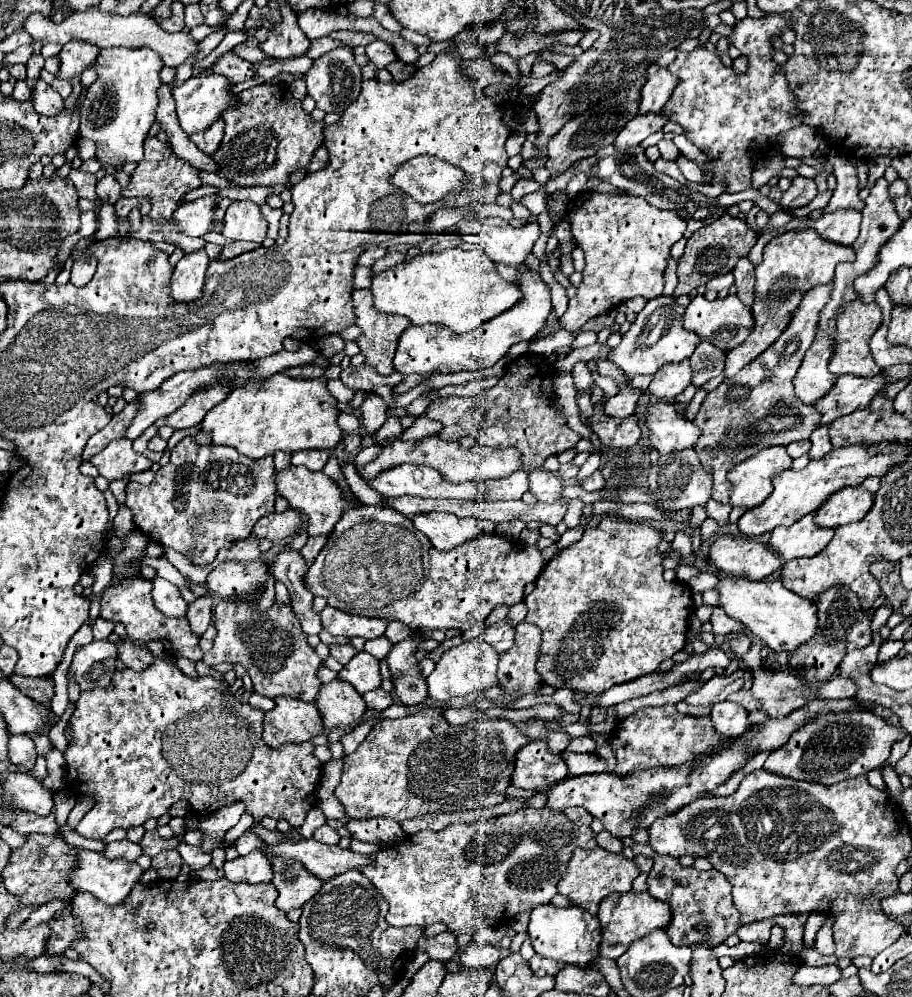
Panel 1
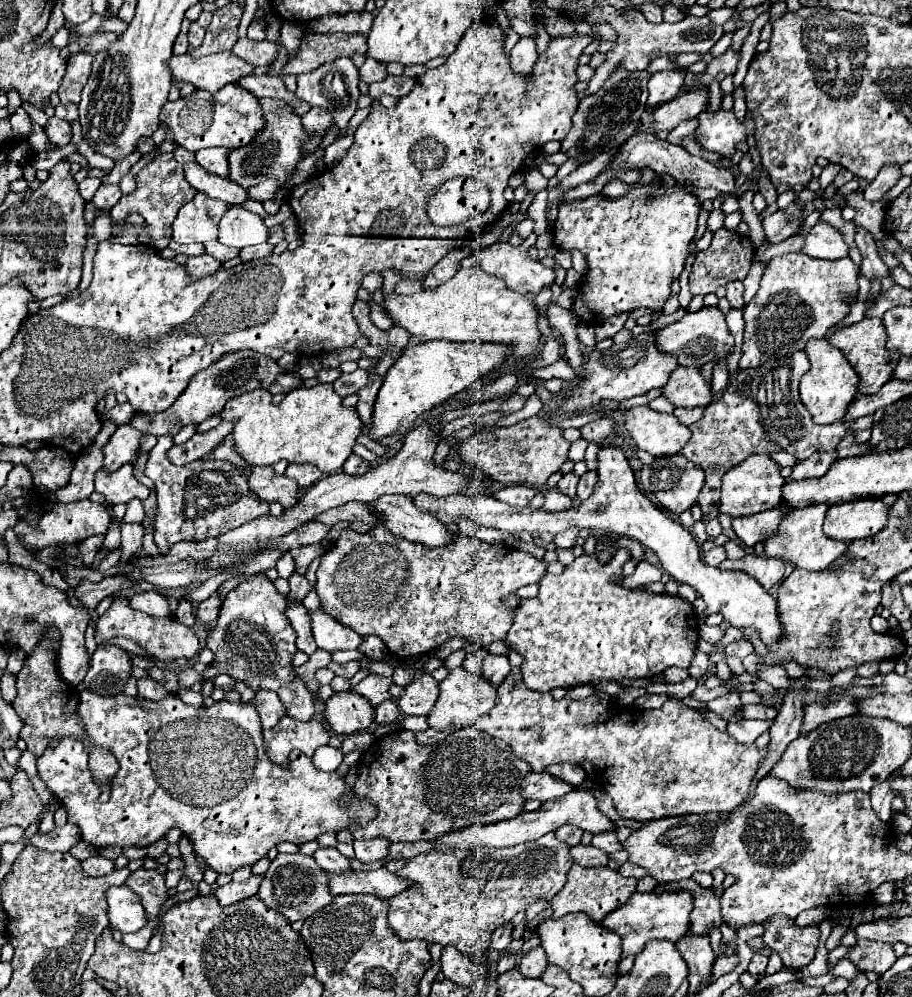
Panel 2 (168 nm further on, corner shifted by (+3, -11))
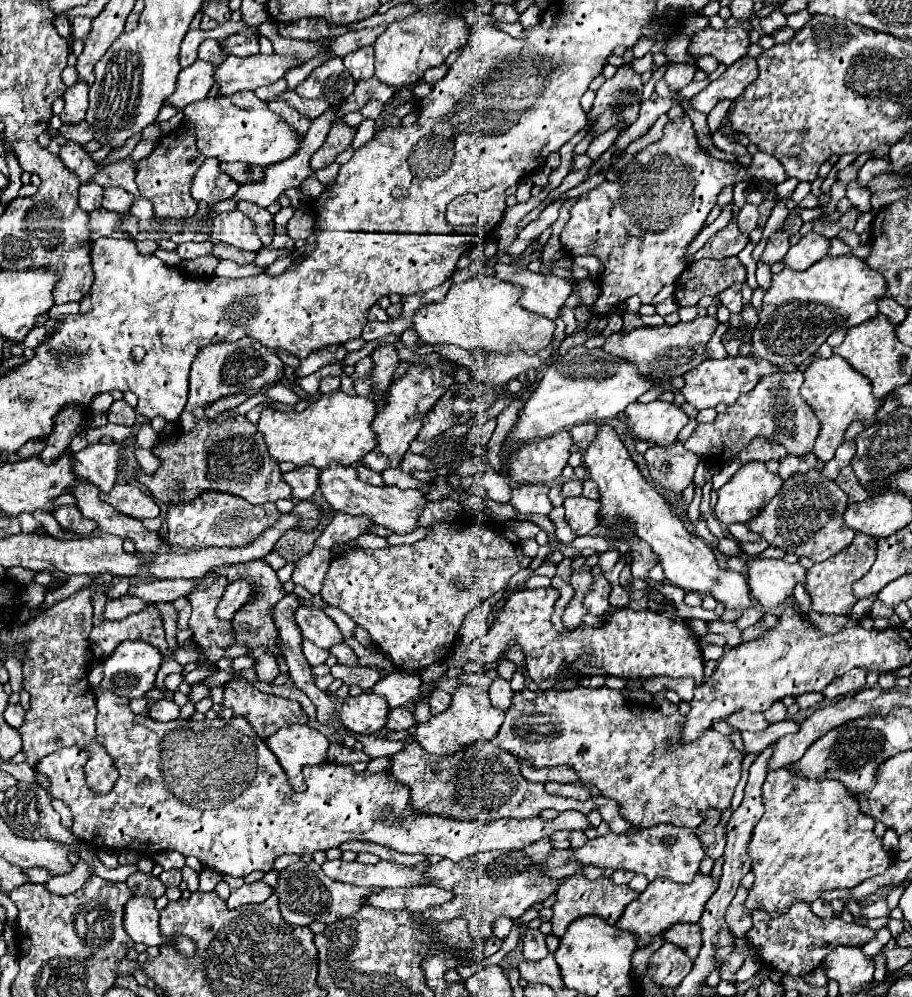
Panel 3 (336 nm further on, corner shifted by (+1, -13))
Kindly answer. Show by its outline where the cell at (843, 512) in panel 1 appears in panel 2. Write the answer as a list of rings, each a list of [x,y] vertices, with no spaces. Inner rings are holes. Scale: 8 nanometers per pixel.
[[[861,499],[843,505],[831,505],[823,531],[831,539],[855,541],[873,537],[885,529],[889,507],[881,499]]]

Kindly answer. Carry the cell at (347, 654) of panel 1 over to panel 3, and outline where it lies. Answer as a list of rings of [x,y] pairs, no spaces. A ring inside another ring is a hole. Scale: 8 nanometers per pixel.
[[[333,665],[331,675],[335,679],[341,679],[345,685],[359,685],[365,691],[371,691],[371,687],[379,681],[381,673],[373,667],[347,667],[347,665]]]

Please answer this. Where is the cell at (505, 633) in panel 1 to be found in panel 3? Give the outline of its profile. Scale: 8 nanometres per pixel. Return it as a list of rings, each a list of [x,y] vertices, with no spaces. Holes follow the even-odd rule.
[[[503,677],[493,679],[493,683],[489,687],[489,697],[493,701],[493,707],[505,711],[511,705],[511,695],[513,695],[513,691],[511,691],[507,679],[503,679]]]

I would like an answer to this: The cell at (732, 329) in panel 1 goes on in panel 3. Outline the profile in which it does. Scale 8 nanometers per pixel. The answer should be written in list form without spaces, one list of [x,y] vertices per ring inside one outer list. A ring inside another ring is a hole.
[[[705,315],[705,317],[695,317],[693,321],[689,323],[683,323],[679,321],[677,325],[669,327],[669,325],[661,325],[661,327],[639,327],[635,331],[631,331],[629,335],[621,337],[621,333],[615,333],[611,335],[603,349],[613,353],[613,355],[619,355],[619,357],[625,357],[627,361],[633,361],[641,373],[645,373],[647,377],[675,377],[675,375],[685,375],[687,371],[695,369],[701,361],[707,361],[709,359],[709,353],[707,353],[707,343],[709,339],[715,335],[719,327],[719,321],[711,315]]]

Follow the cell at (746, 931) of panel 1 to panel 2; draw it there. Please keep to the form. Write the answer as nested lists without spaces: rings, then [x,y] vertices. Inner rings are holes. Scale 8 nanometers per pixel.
[[[755,953],[748,966],[748,971],[753,977],[757,978],[757,980],[761,980],[761,978],[766,975],[765,969],[767,967],[767,961],[769,961],[769,959],[767,959],[765,955]]]

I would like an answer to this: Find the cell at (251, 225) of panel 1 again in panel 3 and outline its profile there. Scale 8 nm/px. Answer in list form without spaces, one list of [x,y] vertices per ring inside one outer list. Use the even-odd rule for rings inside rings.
[[[231,211],[231,213],[221,213],[213,219],[213,233],[211,237],[215,241],[229,243],[239,249],[247,251],[259,251],[263,247],[253,221],[241,213],[241,211]]]

